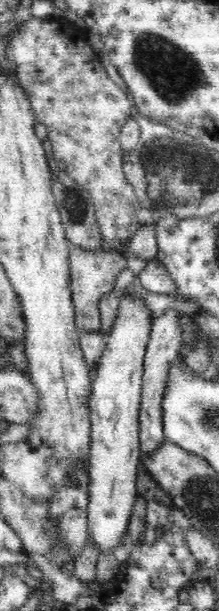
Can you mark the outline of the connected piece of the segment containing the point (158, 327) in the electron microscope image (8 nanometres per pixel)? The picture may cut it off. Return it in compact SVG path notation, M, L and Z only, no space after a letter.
M165 310L162 315L155 318L151 324L150 338L144 355L144 374L142 375L142 392L140 404L140 447L141 455L149 457L159 450L164 443L163 430L163 394L166 386L168 367L177 357L178 349L182 344L182 329L179 323L179 312L176 310Z

